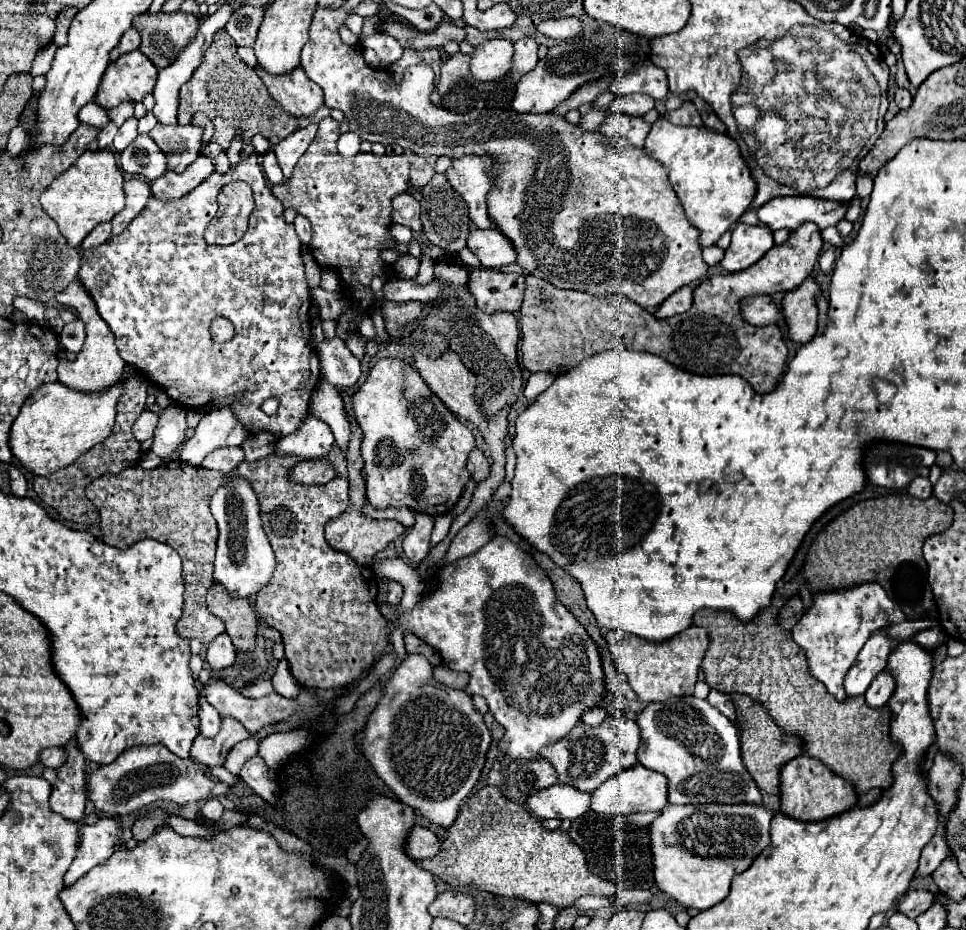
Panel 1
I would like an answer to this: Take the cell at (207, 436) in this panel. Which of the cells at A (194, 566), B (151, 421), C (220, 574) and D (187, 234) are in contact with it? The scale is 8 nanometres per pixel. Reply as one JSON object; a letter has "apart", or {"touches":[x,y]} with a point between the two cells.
{"A":{"touches":[189,463]},"B":"apart","C":{"touches":[218,448]},"D":{"touches":[237,416]}}

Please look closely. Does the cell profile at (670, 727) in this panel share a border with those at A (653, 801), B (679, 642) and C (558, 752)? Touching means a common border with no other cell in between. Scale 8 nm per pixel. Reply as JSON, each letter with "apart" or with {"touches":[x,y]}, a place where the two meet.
{"A":{"touches":[657,772]},"B":{"touches":[670,698]},"C":{"touches":[639,738]}}

